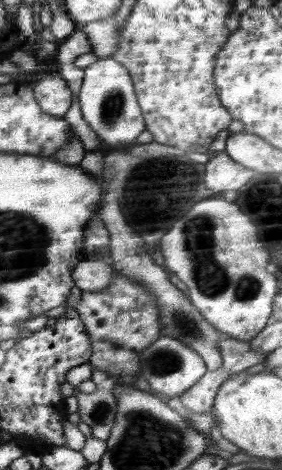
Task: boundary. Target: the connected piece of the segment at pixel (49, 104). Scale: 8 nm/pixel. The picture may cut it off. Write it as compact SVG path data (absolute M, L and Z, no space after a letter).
M47 75L34 83L34 96L40 108L46 114L63 117L73 104L73 94L66 80L57 75Z

